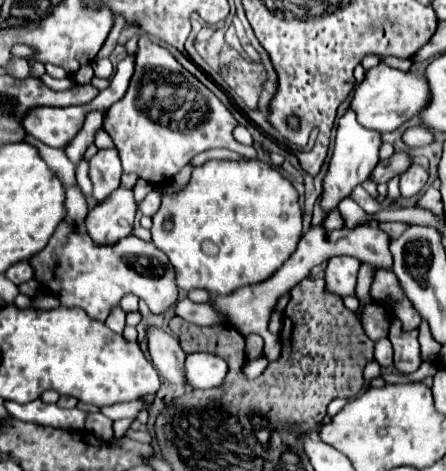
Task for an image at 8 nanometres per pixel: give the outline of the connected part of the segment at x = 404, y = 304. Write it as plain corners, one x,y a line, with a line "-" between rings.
376,270
372,286
370,286
370,296
374,302
382,304
386,310
392,308
392,312
396,312
396,318
402,320
404,328
420,326
420,314
416,312
412,302
404,296
404,290
400,288
400,282
396,280
394,272

